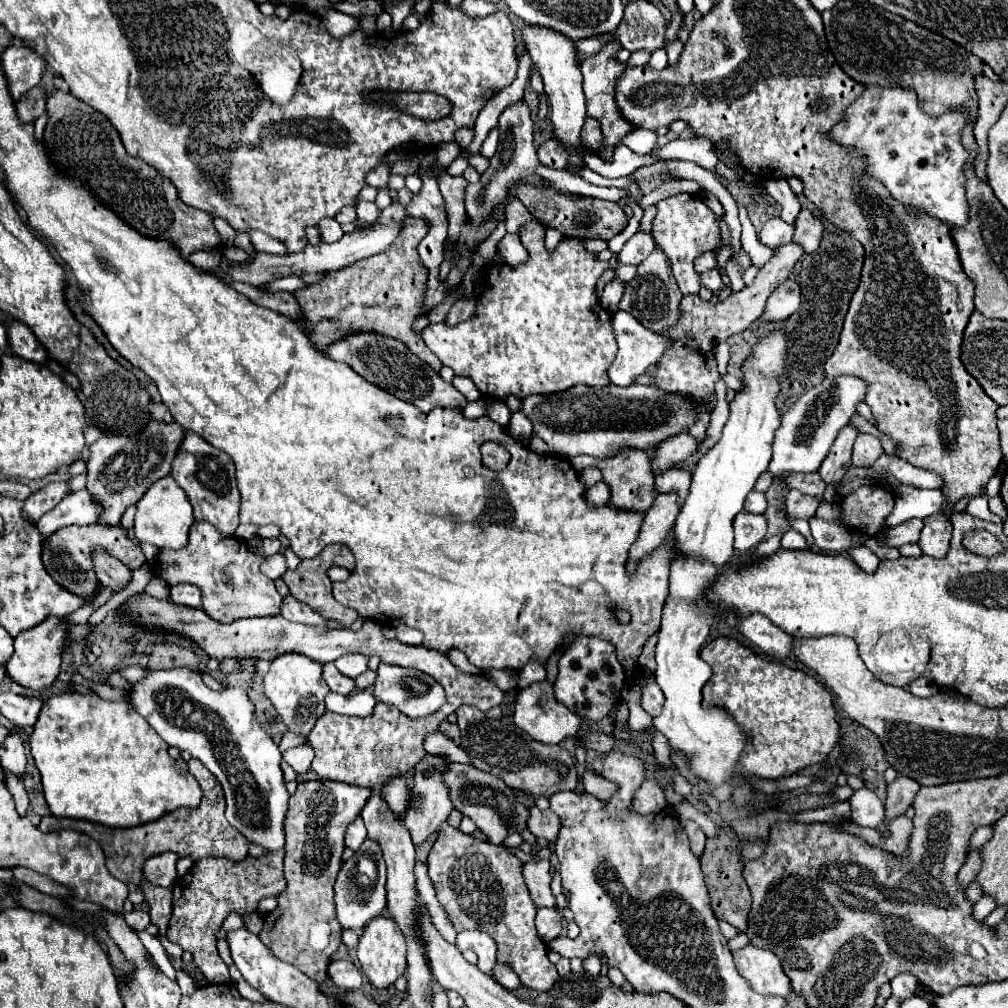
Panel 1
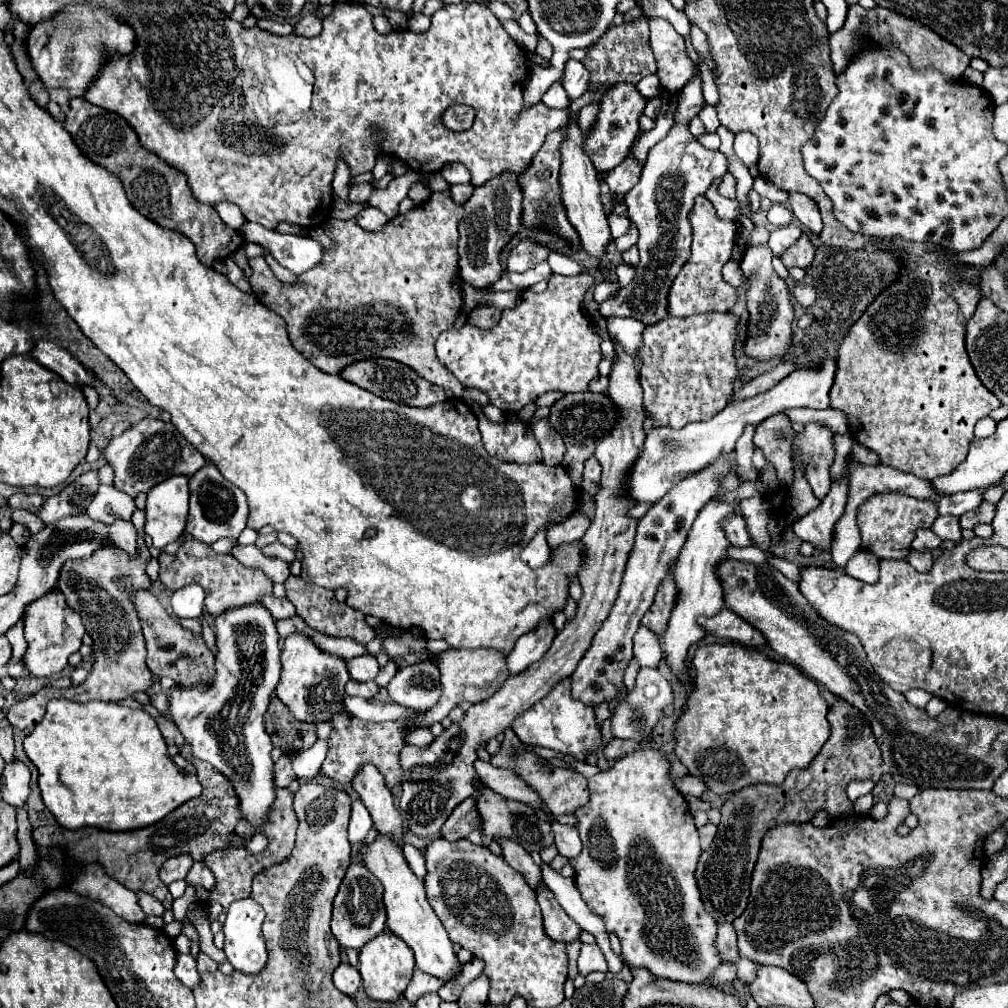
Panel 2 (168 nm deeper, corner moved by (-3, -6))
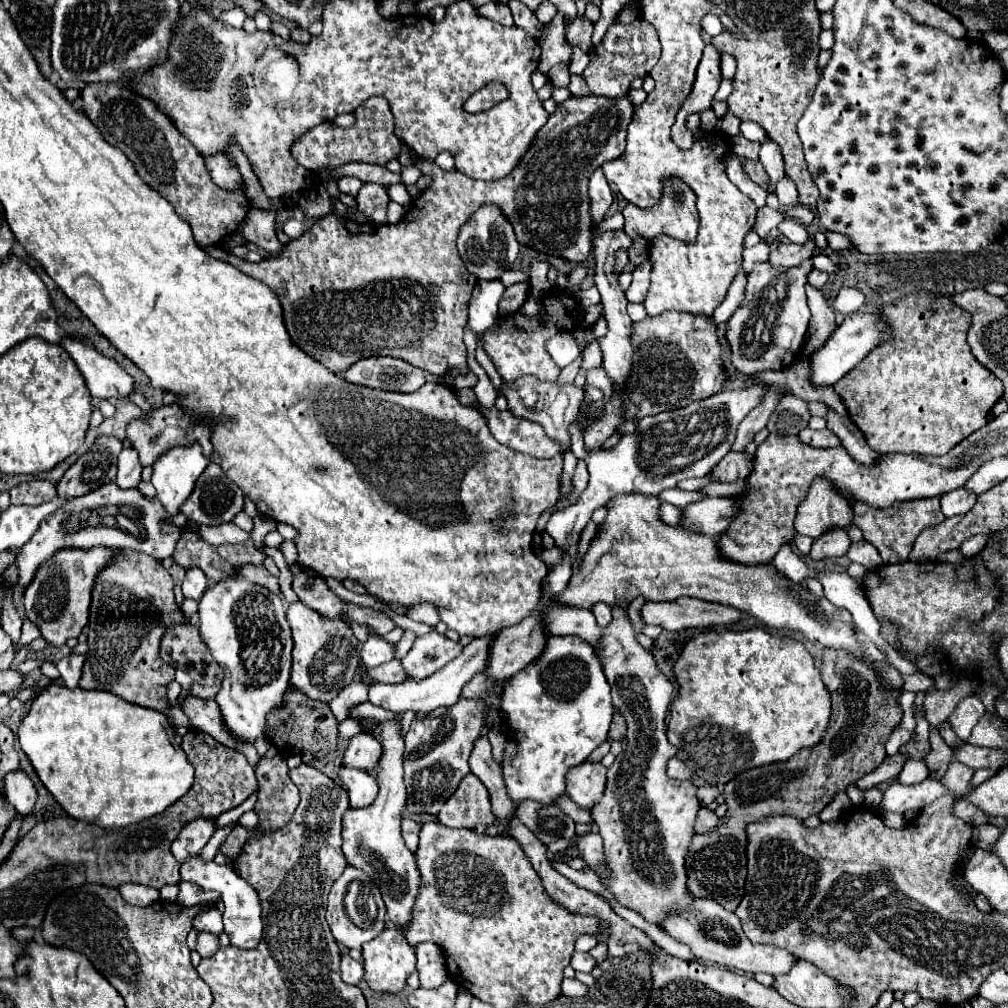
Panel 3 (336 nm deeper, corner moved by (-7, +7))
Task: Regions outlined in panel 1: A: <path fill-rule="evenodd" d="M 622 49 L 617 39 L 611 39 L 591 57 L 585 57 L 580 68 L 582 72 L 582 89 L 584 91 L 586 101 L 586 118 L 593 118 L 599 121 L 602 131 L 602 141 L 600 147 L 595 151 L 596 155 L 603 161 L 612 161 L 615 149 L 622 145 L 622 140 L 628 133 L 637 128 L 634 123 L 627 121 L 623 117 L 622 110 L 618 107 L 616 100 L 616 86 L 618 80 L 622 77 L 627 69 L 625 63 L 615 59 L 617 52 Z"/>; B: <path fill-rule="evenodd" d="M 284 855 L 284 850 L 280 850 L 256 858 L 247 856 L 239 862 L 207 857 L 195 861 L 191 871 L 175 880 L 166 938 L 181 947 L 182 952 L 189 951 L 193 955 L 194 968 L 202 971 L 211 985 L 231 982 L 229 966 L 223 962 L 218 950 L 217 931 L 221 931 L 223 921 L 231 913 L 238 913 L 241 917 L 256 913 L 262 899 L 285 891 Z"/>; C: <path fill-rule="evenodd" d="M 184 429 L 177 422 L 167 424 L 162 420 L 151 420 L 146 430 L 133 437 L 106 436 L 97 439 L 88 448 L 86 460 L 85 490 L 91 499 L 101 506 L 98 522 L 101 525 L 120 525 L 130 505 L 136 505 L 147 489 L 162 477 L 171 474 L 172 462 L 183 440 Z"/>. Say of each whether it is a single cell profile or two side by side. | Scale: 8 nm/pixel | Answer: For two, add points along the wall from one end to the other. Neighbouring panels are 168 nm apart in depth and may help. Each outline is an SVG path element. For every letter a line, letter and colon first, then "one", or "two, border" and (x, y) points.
A: one
B: one
C: one

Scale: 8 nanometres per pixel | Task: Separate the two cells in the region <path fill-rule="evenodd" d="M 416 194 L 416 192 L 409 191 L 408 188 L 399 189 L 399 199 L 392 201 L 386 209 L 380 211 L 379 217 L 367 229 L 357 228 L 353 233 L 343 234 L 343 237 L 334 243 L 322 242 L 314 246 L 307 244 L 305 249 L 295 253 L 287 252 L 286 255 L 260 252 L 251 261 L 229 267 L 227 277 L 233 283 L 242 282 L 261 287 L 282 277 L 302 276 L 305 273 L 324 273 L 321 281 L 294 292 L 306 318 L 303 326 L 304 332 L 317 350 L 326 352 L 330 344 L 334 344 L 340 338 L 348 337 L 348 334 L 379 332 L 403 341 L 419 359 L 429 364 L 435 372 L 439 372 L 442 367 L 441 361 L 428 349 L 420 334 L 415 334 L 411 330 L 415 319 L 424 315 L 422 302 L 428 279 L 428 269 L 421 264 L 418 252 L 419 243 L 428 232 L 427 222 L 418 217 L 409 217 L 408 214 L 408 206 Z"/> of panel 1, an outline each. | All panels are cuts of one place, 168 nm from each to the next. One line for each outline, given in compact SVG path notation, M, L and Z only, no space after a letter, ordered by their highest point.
M401 188L398 192L396 201L380 211L379 217L370 224L367 229L355 229L353 233L343 234L339 241L334 243L320 243L317 245L307 244L305 249L286 255L274 255L267 252L258 253L254 259L246 263L239 263L234 267L227 269L227 277L234 282L242 282L243 284L261 287L270 284L282 277L302 276L307 273L330 273L347 268L347 265L354 265L367 257L371 257L377 253L383 253L386 249L390 249L390 245L398 240L399 235L403 232L404 221L408 219L408 206L416 192L409 191L408 188Z
M408 217L404 221L403 232L390 245L390 249L354 265L347 265L347 268L327 273L321 281L294 292L306 318L304 332L317 350L326 352L330 344L348 337L348 334L379 332L403 341L419 359L439 372L441 361L428 349L420 334L411 330L415 319L424 315L422 302L428 269L421 264L418 246L427 232L424 219Z

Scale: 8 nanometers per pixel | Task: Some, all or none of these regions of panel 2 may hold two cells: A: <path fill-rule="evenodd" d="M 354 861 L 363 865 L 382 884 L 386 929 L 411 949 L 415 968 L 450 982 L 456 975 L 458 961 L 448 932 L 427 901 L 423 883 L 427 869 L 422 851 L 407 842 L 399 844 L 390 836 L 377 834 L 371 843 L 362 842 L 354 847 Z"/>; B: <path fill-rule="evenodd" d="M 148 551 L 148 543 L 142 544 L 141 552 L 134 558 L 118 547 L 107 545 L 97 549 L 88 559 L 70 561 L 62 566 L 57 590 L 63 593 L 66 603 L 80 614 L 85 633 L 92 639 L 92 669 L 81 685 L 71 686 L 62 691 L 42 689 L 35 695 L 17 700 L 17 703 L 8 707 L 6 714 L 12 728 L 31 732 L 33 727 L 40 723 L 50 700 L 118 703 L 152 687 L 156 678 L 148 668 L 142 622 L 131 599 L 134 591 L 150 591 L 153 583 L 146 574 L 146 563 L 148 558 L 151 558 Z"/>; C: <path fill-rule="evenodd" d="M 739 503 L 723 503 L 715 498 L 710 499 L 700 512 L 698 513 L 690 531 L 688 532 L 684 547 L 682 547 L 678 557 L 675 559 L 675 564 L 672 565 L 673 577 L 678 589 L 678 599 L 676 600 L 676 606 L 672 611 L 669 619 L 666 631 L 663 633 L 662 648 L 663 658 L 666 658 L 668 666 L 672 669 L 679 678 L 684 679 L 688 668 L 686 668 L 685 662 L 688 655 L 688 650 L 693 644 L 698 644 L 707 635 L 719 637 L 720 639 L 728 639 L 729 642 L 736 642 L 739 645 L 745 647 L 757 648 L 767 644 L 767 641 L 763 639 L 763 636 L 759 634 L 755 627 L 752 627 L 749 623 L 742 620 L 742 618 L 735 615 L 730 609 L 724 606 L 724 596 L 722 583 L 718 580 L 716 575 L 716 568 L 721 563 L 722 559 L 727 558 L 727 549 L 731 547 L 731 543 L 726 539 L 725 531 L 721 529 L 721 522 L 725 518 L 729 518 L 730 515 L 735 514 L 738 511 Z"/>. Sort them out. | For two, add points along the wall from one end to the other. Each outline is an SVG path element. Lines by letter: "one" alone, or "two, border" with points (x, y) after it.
A: two, border (401, 844), (402, 854), (409, 868), (422, 880)
B: one
C: two, border (724, 608), (721, 608), (714, 614), (700, 615), (697, 618), (697, 624), (707, 634)

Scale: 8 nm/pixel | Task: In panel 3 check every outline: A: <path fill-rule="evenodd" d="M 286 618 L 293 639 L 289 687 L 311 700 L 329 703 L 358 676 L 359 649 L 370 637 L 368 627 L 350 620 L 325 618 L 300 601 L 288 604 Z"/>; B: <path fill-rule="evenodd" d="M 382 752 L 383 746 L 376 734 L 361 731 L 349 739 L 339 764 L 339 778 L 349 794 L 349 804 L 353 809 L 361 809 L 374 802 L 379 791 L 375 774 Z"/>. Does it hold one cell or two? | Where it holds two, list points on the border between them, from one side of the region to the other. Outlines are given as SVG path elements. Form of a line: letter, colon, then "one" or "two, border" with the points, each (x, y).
A: two, border (343, 621), (349, 626), (351, 633), (360, 644)
B: two, border (340, 763), (351, 768), (364, 769), (374, 775)

